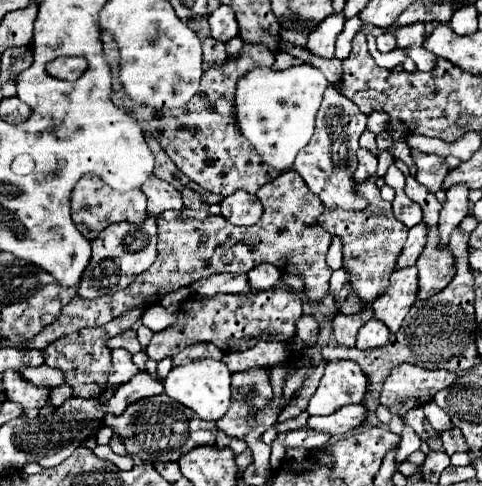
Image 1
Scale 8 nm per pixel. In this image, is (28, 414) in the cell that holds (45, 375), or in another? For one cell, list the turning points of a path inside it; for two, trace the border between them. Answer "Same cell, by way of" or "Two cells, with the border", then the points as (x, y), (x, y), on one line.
Two cells, with the border (20, 371), (20, 375), (25, 380), (27, 380), (27, 382), (35, 384), (35, 386), (46, 386), (51, 392)

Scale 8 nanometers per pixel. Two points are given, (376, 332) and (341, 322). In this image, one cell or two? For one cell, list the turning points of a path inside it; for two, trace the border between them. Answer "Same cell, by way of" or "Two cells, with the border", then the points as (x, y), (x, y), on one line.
Two cells, with the border (356, 347), (356, 337), (359, 333), (359, 330), (367, 322), (369, 322), (369, 320), (374, 319)

